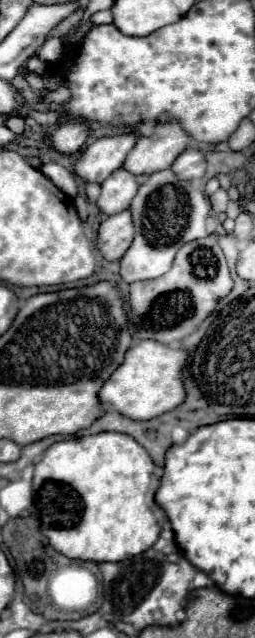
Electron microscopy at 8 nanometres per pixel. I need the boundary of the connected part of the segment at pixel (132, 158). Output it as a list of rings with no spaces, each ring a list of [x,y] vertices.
[[[179,121],[157,123],[151,131],[151,135],[139,137],[137,145],[123,163],[123,169],[131,171],[133,175],[151,175],[171,167],[171,163],[185,151],[191,141],[191,135],[183,131]]]

